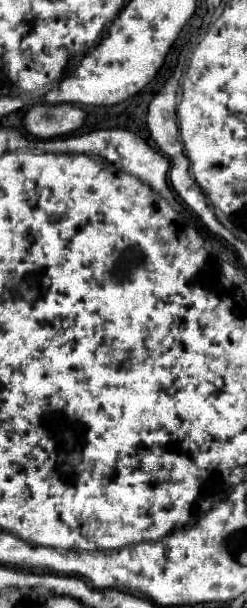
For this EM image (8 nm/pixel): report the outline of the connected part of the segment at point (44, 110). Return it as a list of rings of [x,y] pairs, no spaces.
[[[37,104],[27,110],[23,128],[41,140],[75,132],[85,122],[85,112],[71,104]]]

